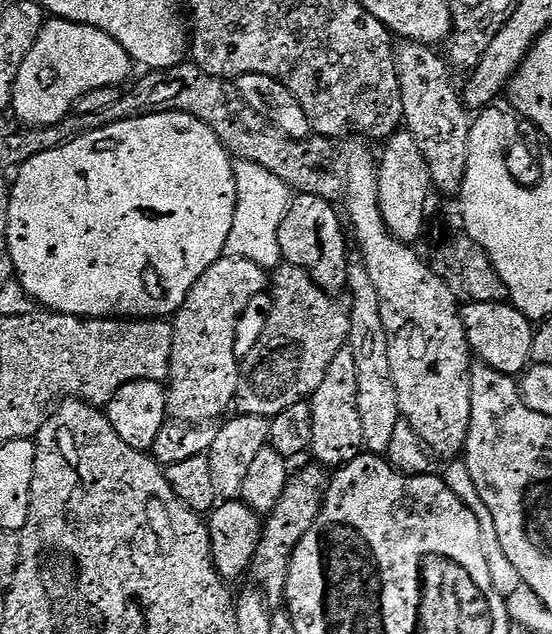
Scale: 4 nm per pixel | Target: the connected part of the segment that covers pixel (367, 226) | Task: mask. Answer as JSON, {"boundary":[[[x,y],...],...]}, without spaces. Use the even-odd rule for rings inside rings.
{"boundary":[[[355,144],[347,152],[343,164],[347,167],[347,176],[345,175],[345,201],[347,200],[347,216],[345,212],[345,220],[349,225],[350,231],[353,233],[353,240],[359,243],[359,252],[361,255],[361,263],[365,266],[365,270],[369,270],[369,278],[373,278],[373,286],[377,290],[377,298],[381,306],[381,322],[385,324],[385,334],[389,338],[389,366],[393,366],[393,386],[397,386],[397,402],[399,403],[399,414],[402,419],[409,422],[409,426],[413,426],[413,430],[427,445],[428,449],[436,457],[447,456],[446,458],[455,458],[462,453],[467,435],[469,434],[469,422],[471,421],[471,403],[469,402],[469,378],[471,377],[471,366],[473,363],[473,353],[471,347],[467,344],[465,338],[465,326],[463,325],[463,314],[460,305],[457,303],[455,296],[449,290],[449,286],[443,280],[442,275],[434,267],[431,268],[415,253],[416,249],[410,244],[403,244],[389,232],[389,226],[385,226],[385,218],[381,218],[381,210],[379,209],[379,174],[377,171],[377,160],[371,152],[363,144]]]}

